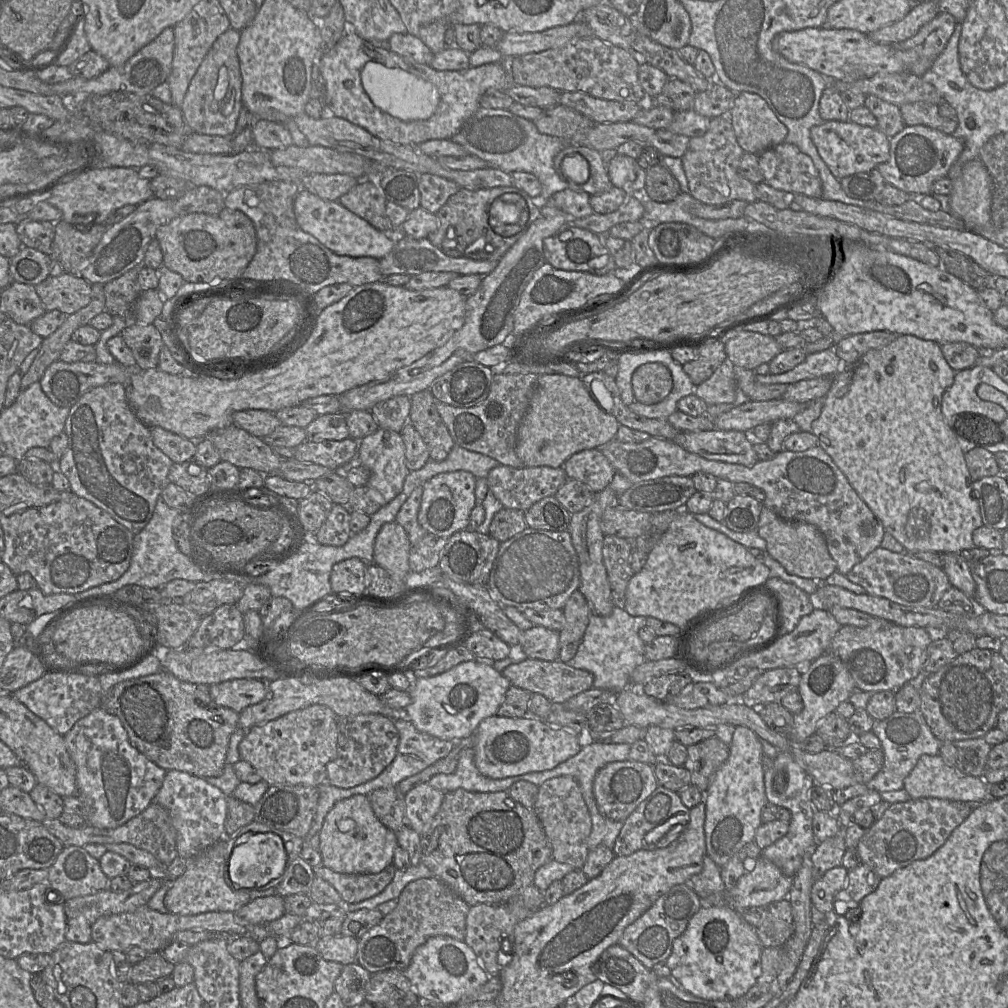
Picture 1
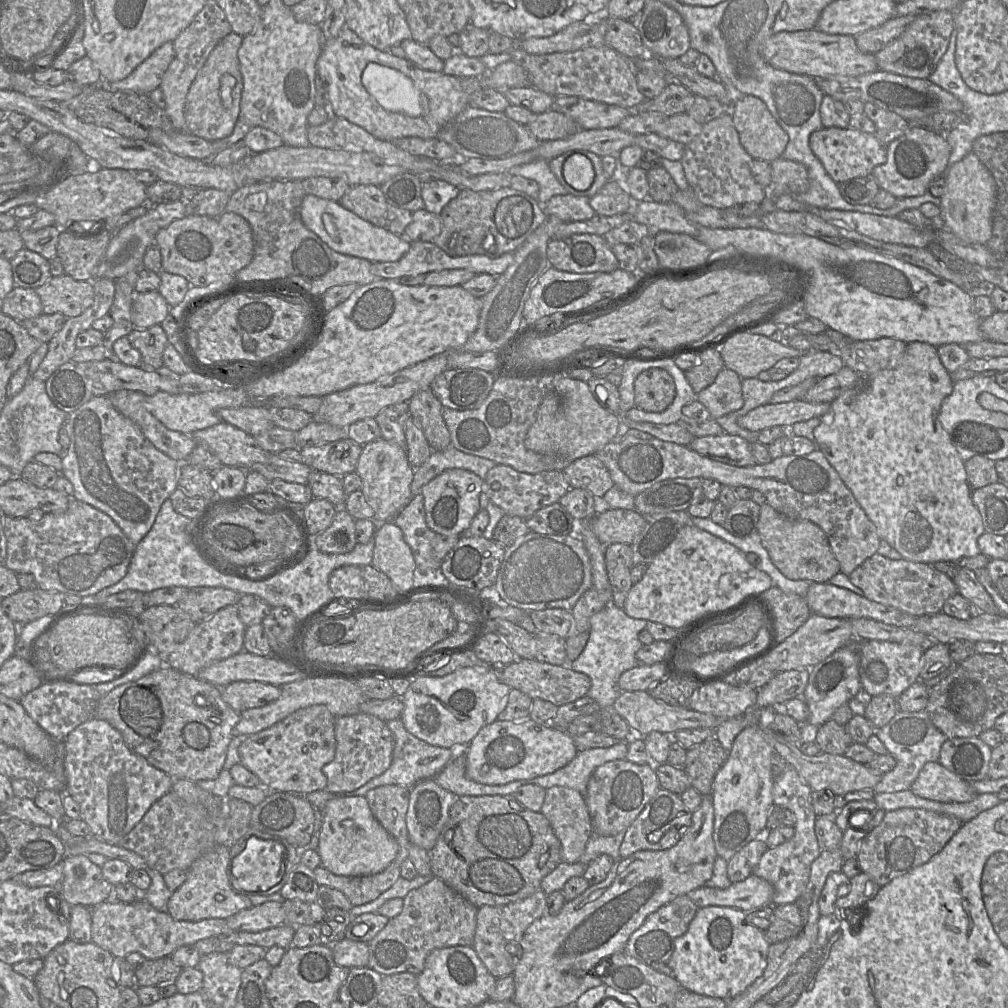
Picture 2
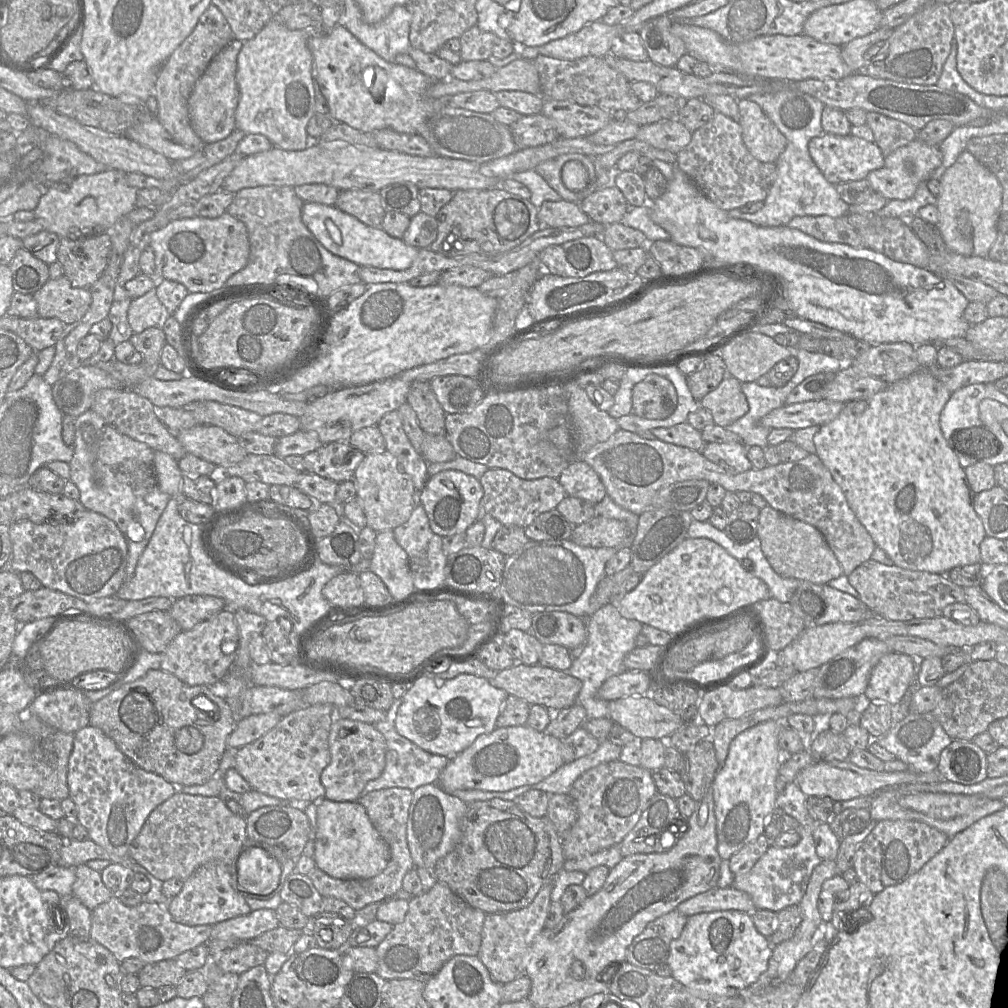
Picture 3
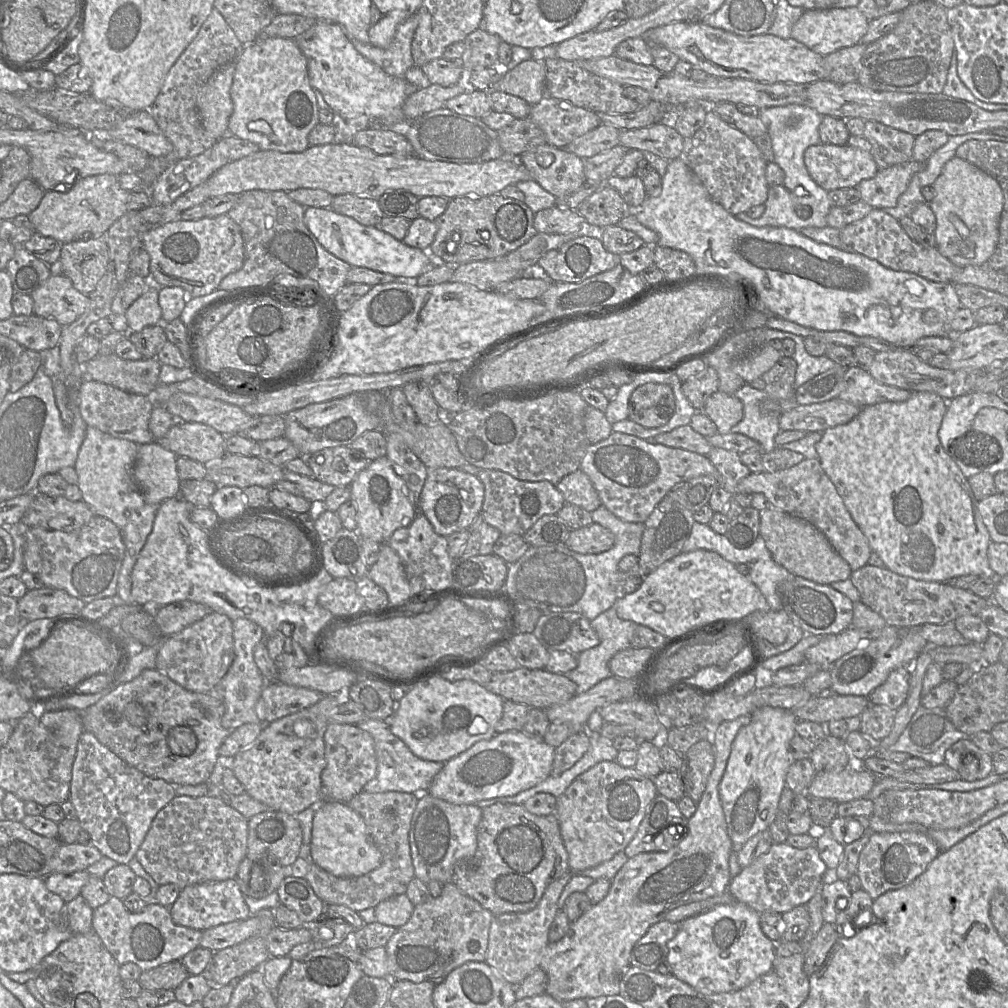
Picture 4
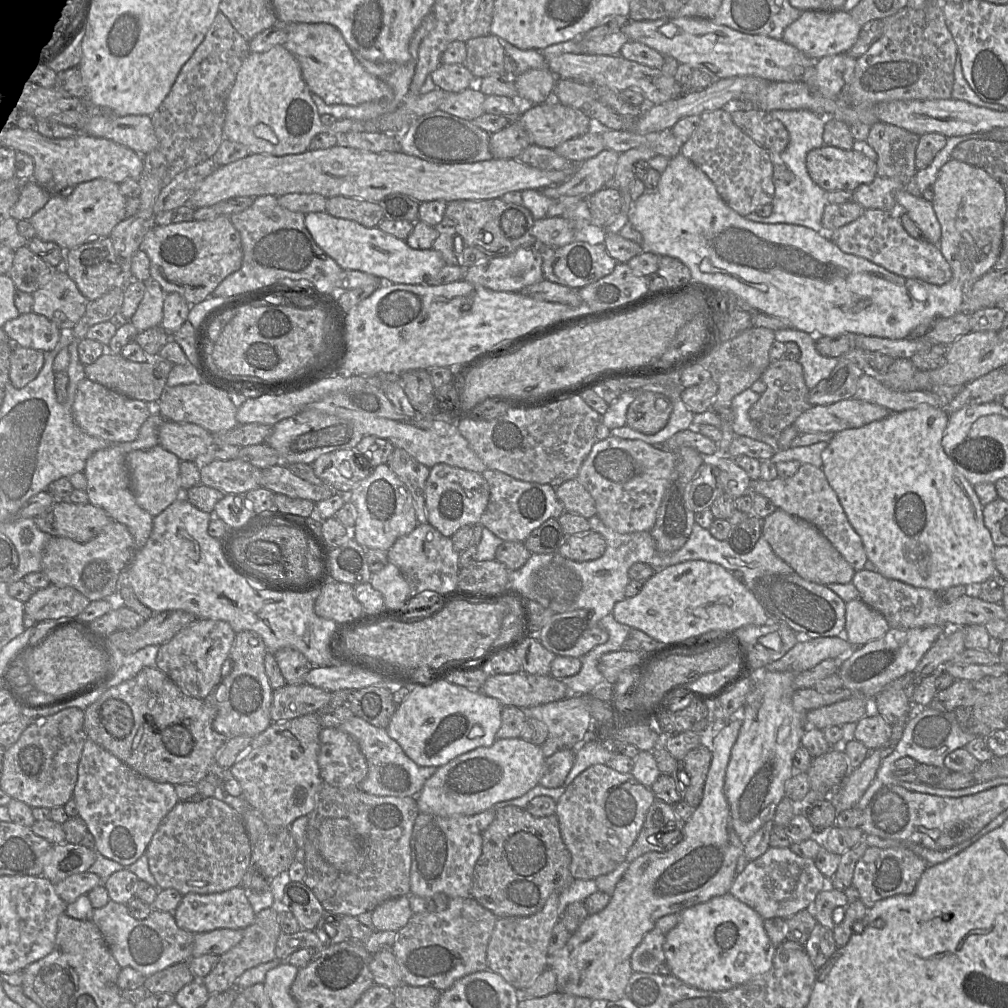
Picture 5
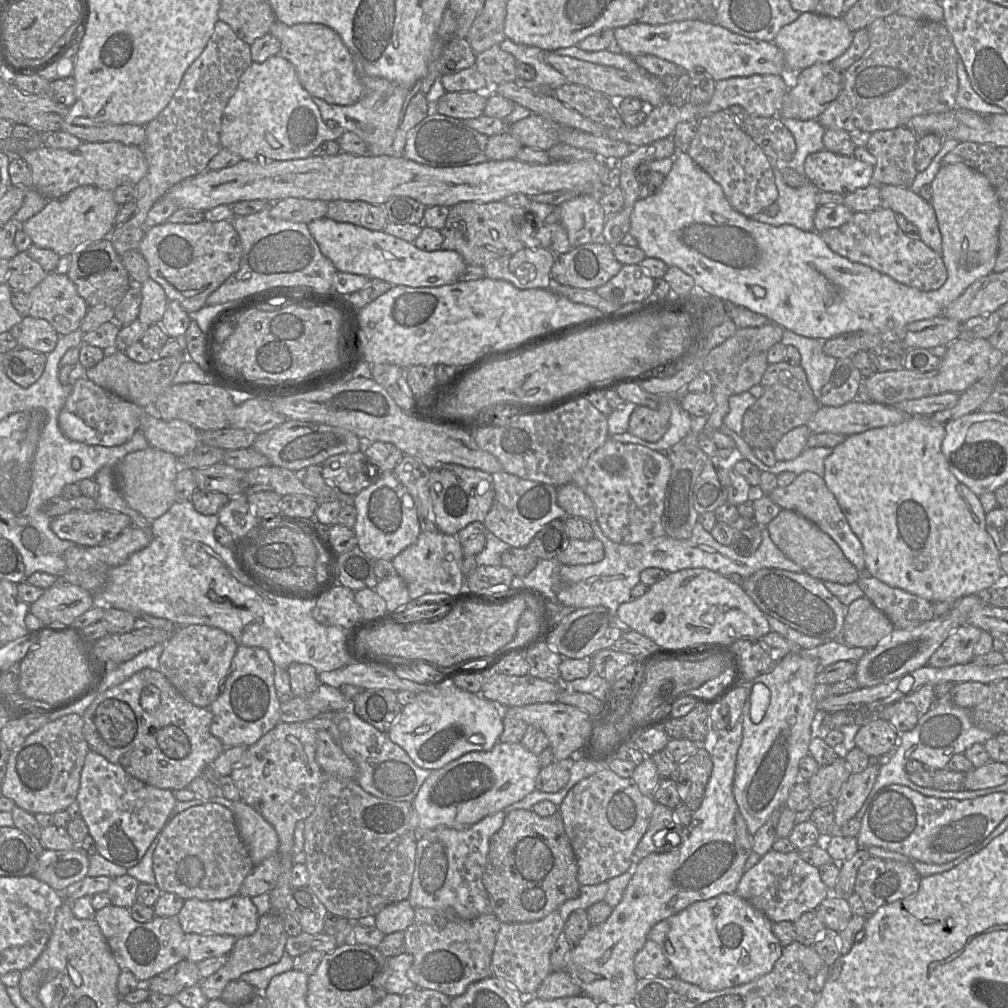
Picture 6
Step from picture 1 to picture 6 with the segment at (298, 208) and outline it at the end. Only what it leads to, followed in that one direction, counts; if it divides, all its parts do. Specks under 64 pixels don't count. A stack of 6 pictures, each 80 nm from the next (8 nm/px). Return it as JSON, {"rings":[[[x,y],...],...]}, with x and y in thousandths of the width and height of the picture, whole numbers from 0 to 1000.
{"rings":[[[325,215],[305,222],[319,252],[327,257],[337,270],[377,277],[390,284],[435,285],[454,279],[462,266],[459,255],[452,249],[420,249],[410,241],[381,229],[369,229],[345,220],[331,219]]]}

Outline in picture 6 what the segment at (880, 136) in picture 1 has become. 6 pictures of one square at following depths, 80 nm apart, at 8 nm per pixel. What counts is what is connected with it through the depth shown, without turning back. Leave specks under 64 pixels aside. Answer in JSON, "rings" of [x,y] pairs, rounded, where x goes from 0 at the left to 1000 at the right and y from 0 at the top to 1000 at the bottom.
{"rings":[[[819,148],[803,153],[799,159],[800,176],[815,190],[840,193],[866,181],[867,166],[846,155]]]}

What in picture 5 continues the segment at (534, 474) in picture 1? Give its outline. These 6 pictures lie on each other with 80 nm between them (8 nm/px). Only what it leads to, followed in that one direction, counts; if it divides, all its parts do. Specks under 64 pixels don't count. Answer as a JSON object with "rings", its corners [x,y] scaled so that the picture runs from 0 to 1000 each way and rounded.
{"rings":[[[483,465],[478,469],[485,481],[486,493],[476,519],[499,537],[519,538],[526,529],[546,514],[554,515],[560,502],[545,480],[513,476],[497,467]]]}

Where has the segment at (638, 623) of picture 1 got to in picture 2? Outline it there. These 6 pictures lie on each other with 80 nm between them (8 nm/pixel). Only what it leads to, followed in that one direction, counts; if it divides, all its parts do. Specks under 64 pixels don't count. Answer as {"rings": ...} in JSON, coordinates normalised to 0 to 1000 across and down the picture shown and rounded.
{"rings":[[[603,597],[598,604],[586,612],[582,639],[572,654],[563,657],[563,661],[585,673],[586,682],[581,689],[590,694],[595,703],[609,698],[616,688],[613,682],[615,671],[633,660],[631,648],[637,642],[633,630],[640,624],[641,619],[642,615],[624,612],[608,597]]]}

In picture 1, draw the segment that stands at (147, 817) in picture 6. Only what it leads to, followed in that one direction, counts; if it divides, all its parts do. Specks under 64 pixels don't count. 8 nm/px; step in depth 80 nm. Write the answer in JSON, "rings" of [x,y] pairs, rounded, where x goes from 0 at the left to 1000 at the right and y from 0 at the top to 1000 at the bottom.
{"rings":[[[100,701],[78,713],[63,729],[75,759],[76,791],[86,801],[86,816],[99,822],[124,817],[142,806],[158,785],[166,764],[156,760],[129,738],[117,711]]]}

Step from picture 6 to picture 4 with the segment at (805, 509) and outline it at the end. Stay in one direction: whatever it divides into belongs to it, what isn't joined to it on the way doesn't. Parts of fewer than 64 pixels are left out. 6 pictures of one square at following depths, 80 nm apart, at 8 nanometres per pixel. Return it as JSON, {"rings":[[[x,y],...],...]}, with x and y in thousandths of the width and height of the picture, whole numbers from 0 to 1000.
{"rings":[[[797,455],[791,461],[766,469],[744,469],[727,485],[730,490],[755,489],[770,504],[810,523],[827,546],[842,560],[845,566],[860,560],[865,549],[862,537],[845,515],[829,483],[819,471],[813,455]]]}

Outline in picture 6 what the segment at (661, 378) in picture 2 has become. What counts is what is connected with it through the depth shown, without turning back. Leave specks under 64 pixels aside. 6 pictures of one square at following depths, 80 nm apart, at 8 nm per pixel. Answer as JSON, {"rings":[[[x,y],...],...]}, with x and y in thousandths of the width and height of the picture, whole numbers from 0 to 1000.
{"rings":[[[657,398],[652,406],[631,402],[623,420],[623,429],[642,438],[652,438],[664,426],[665,406]]]}

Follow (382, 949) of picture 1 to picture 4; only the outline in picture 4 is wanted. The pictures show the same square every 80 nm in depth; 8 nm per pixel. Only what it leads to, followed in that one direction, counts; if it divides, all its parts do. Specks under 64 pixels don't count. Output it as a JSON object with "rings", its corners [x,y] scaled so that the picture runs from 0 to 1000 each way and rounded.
{"rings":[[[442,876],[438,887],[411,899],[403,917],[394,921],[382,938],[385,969],[389,973],[437,976],[451,960],[463,954],[481,954],[487,914],[490,908],[451,877]]]}

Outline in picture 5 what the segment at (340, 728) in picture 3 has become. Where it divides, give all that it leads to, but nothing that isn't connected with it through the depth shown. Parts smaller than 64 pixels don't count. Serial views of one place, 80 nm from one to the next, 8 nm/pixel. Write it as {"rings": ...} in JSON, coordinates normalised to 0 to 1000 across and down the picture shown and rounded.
{"rings":[[[335,721],[319,722],[316,734],[315,758],[318,773],[336,783],[355,782],[365,768],[365,758],[354,735]]]}

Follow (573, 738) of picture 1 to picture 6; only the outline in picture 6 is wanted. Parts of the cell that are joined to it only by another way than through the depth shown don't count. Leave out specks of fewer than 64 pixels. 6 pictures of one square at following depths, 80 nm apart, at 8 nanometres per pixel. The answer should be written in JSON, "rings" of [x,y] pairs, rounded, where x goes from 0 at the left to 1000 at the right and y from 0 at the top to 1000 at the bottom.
{"rings":[[[494,735],[485,745],[465,746],[447,755],[439,762],[430,765],[409,795],[411,803],[415,807],[413,836],[428,823],[440,820],[453,823],[462,822],[482,810],[498,805],[503,800],[518,794],[531,784],[532,772],[536,765],[533,749],[522,744],[517,737],[497,735]]]}

